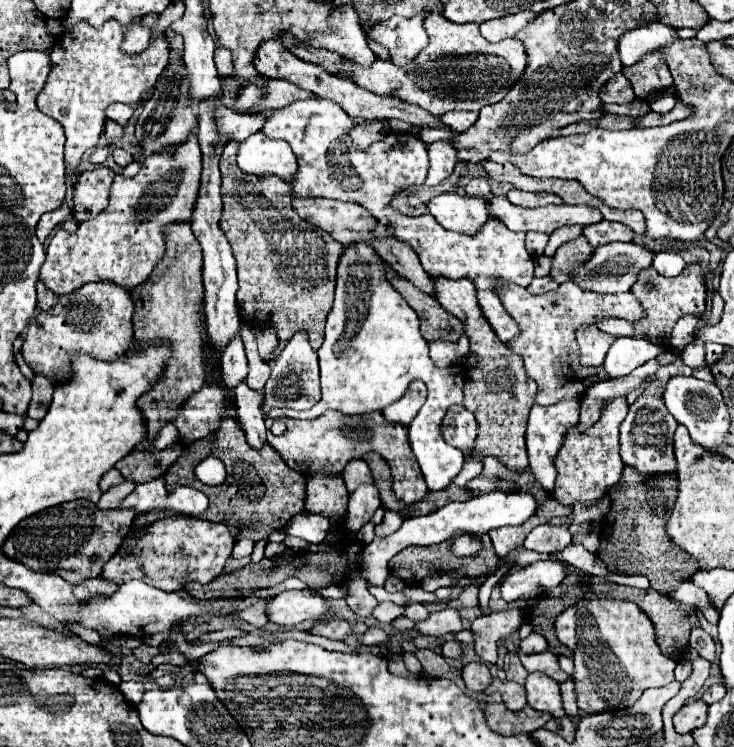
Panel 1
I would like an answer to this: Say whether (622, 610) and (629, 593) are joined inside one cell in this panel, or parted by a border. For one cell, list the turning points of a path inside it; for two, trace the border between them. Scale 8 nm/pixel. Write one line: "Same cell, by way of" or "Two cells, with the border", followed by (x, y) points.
Two cells, with the border (622, 601), (636, 604), (652, 620), (661, 652), (677, 662)

